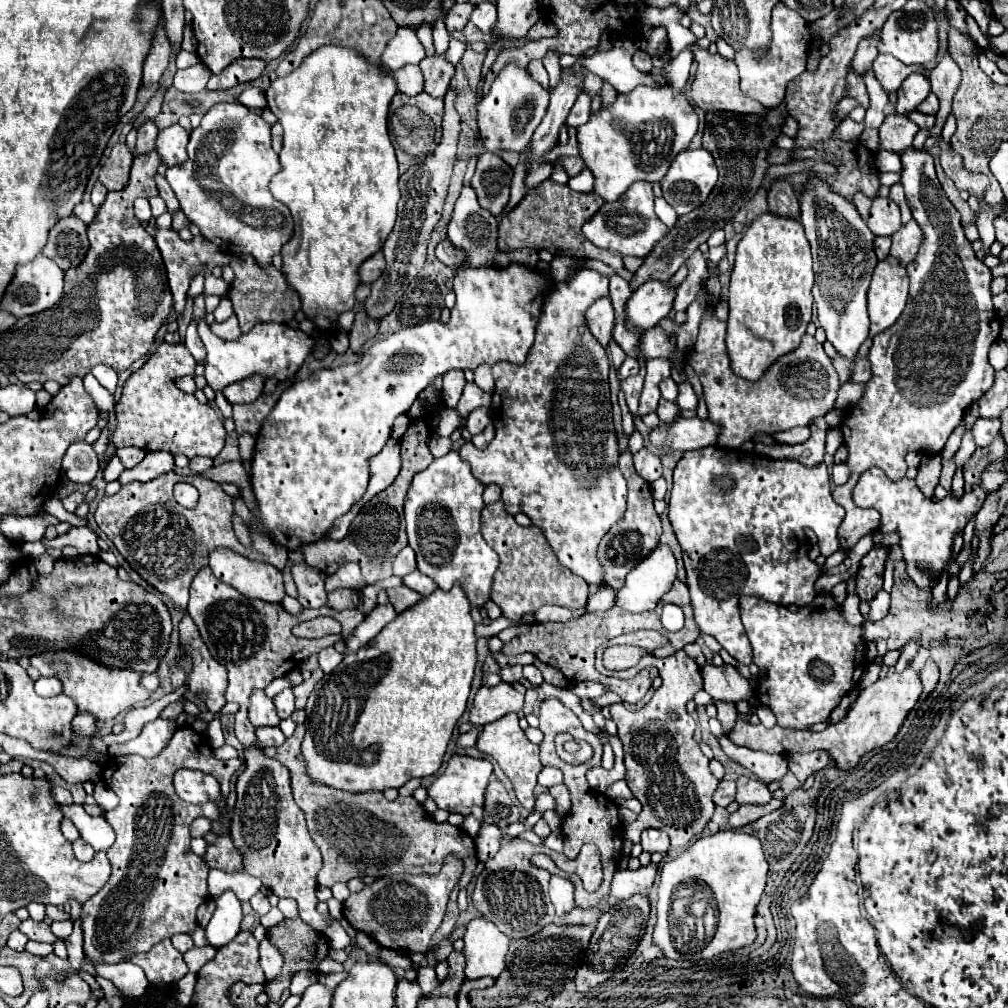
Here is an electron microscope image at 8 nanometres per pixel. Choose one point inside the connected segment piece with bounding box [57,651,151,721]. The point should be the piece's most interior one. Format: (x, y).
(96, 689)

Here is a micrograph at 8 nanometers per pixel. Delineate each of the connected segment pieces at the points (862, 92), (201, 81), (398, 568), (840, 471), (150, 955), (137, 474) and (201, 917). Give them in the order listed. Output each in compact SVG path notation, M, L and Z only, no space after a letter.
M849 73L849 75L847 75L847 95L853 97L853 99L857 99L863 107L869 105L869 97L867 97L865 83L863 83L863 79L861 79L859 75L855 75L855 73Z
M197 63L193 67L177 71L173 87L179 89L179 91L183 91L183 93L203 91L205 85L207 85L207 81L209 81L209 77L211 77L209 69L205 69L205 65L201 65L201 63Z
M405 547L393 561L393 575L397 577L405 577L407 573L413 573L415 567L415 553L411 547Z
M845 463L835 465L835 467L831 469L831 479L833 479L835 485L843 485L843 483L849 479L849 469L847 469L847 465L845 465Z
M169 939L153 945L151 951L133 955L129 961L139 965L149 979L147 995L131 999L131 1003L141 1003L145 1007L161 1005L167 999L167 993L173 991L175 983L189 971L183 961L183 955L171 945Z
M149 451L145 455L145 459L133 467L133 469L125 469L119 475L119 483L129 483L129 481L147 482L149 479L155 479L161 473L167 473L173 469L173 455L167 451Z
M209 899L205 903L200 905L199 908L197 909L198 925L201 925L201 927L205 928L207 923L211 919L215 909L216 905L212 899Z

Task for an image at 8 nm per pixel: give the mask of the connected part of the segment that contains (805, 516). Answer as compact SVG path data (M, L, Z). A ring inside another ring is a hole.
M705 447L685 453L673 473L673 491L669 499L669 521L675 537L683 549L683 561L687 569L687 587L691 591L691 605L695 611L695 623L701 633L707 633L719 641L719 645L739 663L751 665L751 643L745 635L739 619L737 601L741 595L761 597L775 601L777 605L809 605L815 599L815 581L821 567L807 557L809 543L803 529L813 529L821 555L829 557L839 549L837 531L845 517L841 505L837 505L829 491L829 473L825 463L805 467L799 461L773 461L757 453L743 453L737 449ZM717 477L731 477L733 487L721 489L715 485Z

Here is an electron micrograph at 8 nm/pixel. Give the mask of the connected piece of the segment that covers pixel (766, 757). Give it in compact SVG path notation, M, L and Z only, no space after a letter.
M725 735L719 737L719 743L733 761L739 761L743 767L747 767L751 773L755 773L765 785L781 779L787 773L787 759L783 755L771 755L771 753L753 751L747 747L737 747Z

